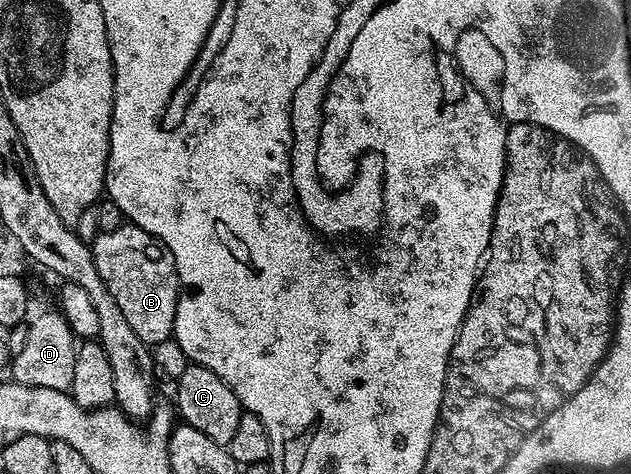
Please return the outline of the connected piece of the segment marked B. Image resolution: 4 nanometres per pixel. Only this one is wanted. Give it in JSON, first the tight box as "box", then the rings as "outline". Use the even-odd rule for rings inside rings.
{"box":[92,222,178,346],"outline":[[[129,222],[116,230],[99,231],[92,241],[92,251],[96,271],[104,278],[108,294],[112,294],[116,306],[120,306],[136,338],[151,346],[169,341],[174,334],[178,301],[176,262],[170,251],[155,236]]]}

